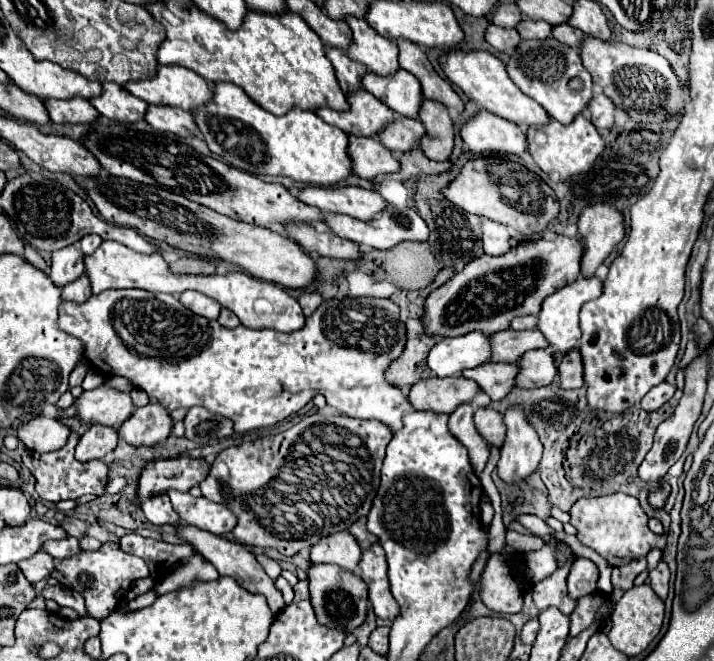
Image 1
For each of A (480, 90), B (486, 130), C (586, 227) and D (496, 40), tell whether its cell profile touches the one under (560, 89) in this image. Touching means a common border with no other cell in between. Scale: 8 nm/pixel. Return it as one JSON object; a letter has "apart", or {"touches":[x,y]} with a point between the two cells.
{"A":{"touches":[525,93]},"B":"apart","C":"apart","D":{"touches":[515,47]}}

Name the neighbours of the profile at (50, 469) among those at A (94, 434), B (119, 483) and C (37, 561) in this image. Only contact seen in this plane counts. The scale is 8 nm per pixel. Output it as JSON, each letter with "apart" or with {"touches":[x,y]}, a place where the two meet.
{"A":{"touches":[82,461]},"B":{"touches":[107,482]},"C":"apart"}

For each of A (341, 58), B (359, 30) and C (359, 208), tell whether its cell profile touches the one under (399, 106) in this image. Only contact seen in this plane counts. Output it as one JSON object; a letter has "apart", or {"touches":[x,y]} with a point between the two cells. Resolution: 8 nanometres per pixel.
{"A":{"touches":[362,78]},"B":{"touches":[383,75]},"C":"apart"}

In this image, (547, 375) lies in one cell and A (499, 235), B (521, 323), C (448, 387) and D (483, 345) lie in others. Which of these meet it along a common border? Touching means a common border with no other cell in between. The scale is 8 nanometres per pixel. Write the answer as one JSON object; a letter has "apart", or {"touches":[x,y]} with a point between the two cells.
{"A":"apart","B":"apart","C":"apart","D":"apart"}

